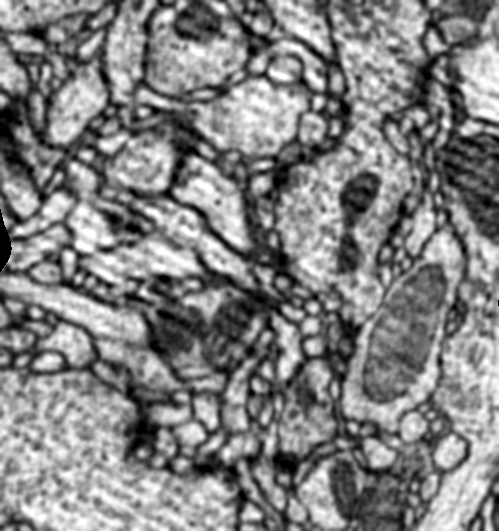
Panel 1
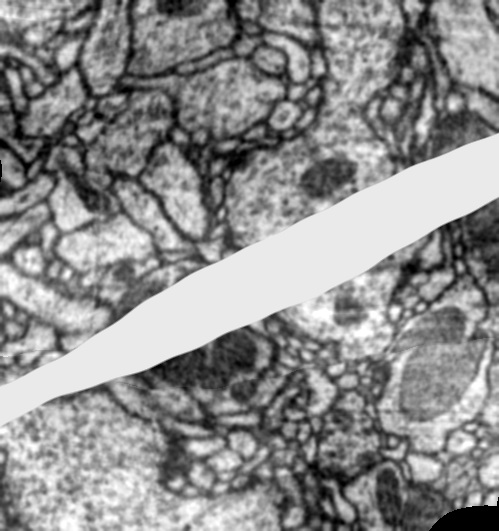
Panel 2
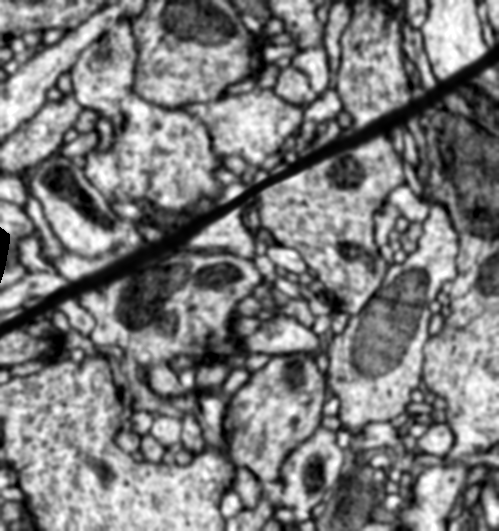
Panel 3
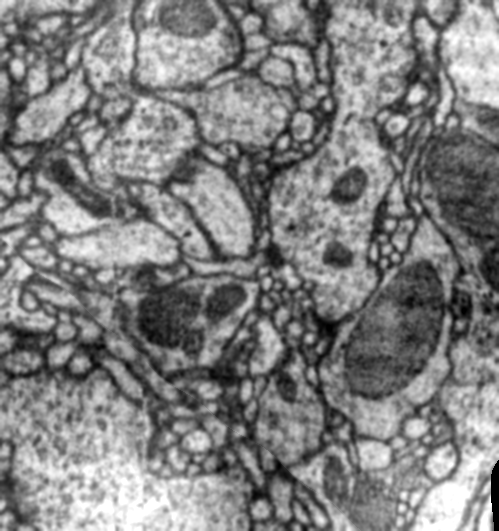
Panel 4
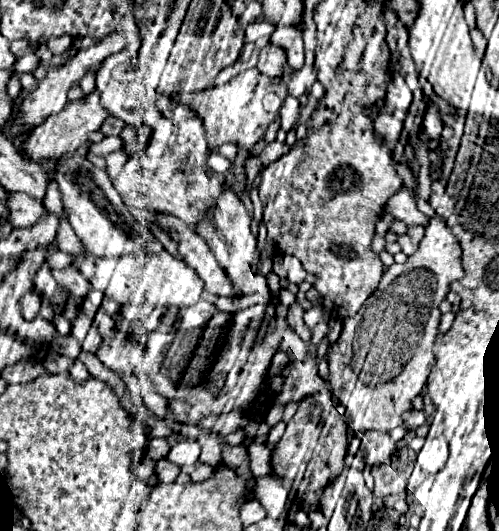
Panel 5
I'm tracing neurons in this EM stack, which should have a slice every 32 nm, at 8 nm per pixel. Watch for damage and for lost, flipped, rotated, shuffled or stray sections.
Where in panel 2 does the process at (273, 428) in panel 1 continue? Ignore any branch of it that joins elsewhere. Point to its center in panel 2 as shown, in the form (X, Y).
(311, 448)

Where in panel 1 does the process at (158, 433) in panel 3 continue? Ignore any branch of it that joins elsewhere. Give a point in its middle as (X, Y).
(192, 433)

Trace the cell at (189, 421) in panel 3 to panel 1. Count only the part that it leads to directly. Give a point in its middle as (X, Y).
(206, 408)

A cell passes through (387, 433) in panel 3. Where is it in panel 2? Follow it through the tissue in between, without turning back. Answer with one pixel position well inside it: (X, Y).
(425, 470)

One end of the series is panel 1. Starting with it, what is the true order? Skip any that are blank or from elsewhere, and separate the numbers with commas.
1, 2, 4, 5, 3

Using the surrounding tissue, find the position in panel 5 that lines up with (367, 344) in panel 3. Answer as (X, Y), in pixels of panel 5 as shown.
(367, 350)

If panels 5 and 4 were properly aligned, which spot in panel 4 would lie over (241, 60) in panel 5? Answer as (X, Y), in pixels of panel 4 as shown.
(240, 67)

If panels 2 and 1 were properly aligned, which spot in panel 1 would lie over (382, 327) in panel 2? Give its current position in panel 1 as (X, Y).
(376, 281)

